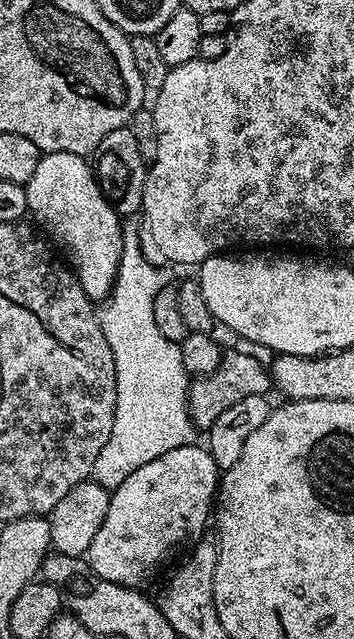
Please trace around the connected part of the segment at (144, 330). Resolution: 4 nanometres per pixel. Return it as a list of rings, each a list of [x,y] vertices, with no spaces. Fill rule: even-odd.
[[[132,222],[123,225],[124,237],[122,238],[122,254],[120,255],[120,265],[116,271],[116,281],[112,283],[110,295],[103,301],[102,319],[100,320],[100,329],[104,332],[106,342],[110,342],[110,350],[114,354],[114,362],[116,363],[116,409],[114,410],[114,430],[110,430],[110,438],[106,442],[106,446],[102,446],[102,454],[98,454],[98,462],[94,462],[94,470],[91,479],[101,484],[103,488],[109,490],[122,486],[122,482],[126,482],[126,478],[130,478],[130,474],[134,474],[134,470],[138,470],[138,466],[146,466],[146,462],[154,462],[160,460],[162,454],[166,454],[166,450],[178,450],[178,446],[186,446],[193,443],[194,425],[190,414],[188,413],[188,386],[190,383],[190,375],[183,368],[182,350],[179,344],[170,342],[170,338],[166,338],[166,334],[162,334],[162,330],[158,330],[158,322],[154,322],[154,298],[158,294],[158,290],[162,290],[169,283],[168,276],[163,267],[152,264],[146,257],[140,245],[140,234],[137,225]]]

